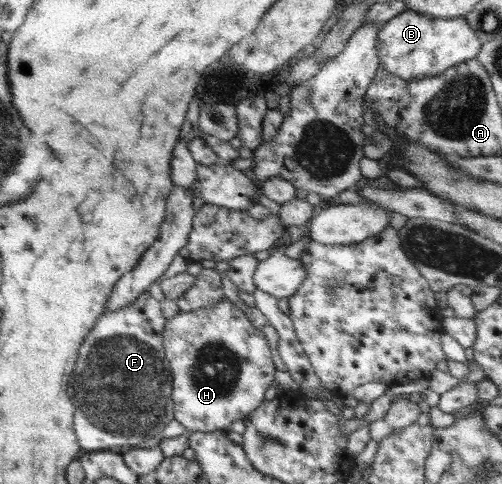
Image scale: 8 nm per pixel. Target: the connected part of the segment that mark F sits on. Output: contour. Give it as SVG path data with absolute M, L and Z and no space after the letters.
M146 292L134 304L120 308L118 312L106 311L82 343L68 392L76 408L75 429L83 453L106 452L114 446L139 447L143 439L162 437L166 426L175 420L173 372L163 336L167 322L160 301Z

